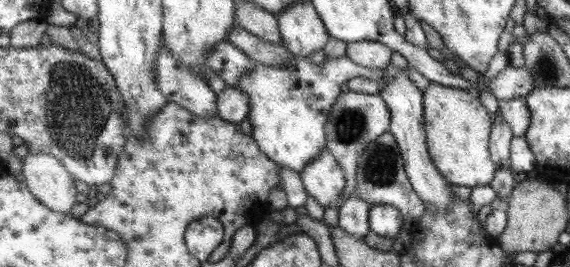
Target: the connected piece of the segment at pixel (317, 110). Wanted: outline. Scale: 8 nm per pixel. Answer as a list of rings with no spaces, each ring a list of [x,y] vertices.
[[[291,55],[287,65],[265,66],[253,62],[251,69],[241,73],[241,80],[237,81],[236,87],[249,98],[249,112],[246,117],[249,119],[251,138],[256,141],[256,146],[264,151],[277,168],[289,168],[301,173],[301,169],[327,146],[324,124],[341,93],[339,86],[357,77],[368,78],[381,86],[385,79],[385,69],[365,68],[345,56],[324,58],[319,64],[295,55]]]

